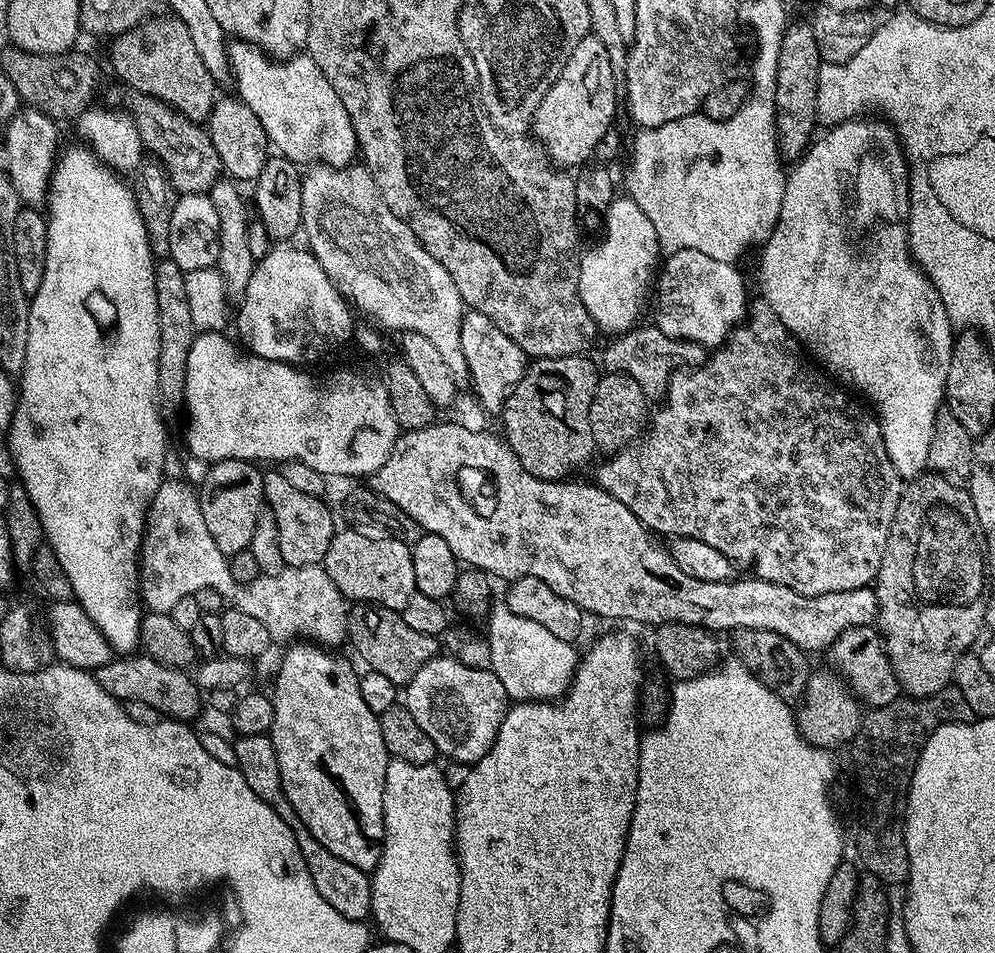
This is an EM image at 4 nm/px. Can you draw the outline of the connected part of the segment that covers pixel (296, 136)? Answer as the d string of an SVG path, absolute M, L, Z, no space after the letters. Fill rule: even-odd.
M236 38L228 46L228 63L231 79L236 79L235 95L254 110L258 122L262 122L262 130L266 130L269 145L279 155L298 166L328 164L332 168L346 168L357 159L356 131L350 122L350 114L346 106L342 106L342 98L338 98L334 86L326 82L326 74L318 70L318 62L314 62L314 58L307 54L289 56L287 60L269 58L260 48Z

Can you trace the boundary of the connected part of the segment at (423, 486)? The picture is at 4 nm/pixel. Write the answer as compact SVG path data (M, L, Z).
M433 422L413 432L401 431L394 442L394 450L390 450L390 458L386 458L384 465L372 473L370 486L378 494L390 498L390 502L394 502L394 506L406 510L406 514L410 514L410 518L414 518L414 522L418 522L421 530L430 534L438 534L438 538L444 539L450 545L450 550L454 550L457 561L469 569L486 572L489 577L495 579L497 576L498 579L504 580L503 582L533 576L542 582L546 582L546 586L550 586L550 590L554 590L554 594L562 594L562 598L574 602L579 606L581 613L584 614L593 612L596 616L606 616L610 620L633 620L636 624L652 624L651 626L674 623L693 624L713 634L721 634L720 632L731 634L738 628L774 630L774 634L782 634L794 646L798 646L809 654L827 650L836 641L838 634L842 634L854 626L872 624L877 619L880 607L876 601L875 591L871 587L807 596L790 590L790 586L782 586L778 582L766 582L755 578L747 578L748 580L733 578L726 582L702 582L698 578L690 578L690 574L683 572L678 566L678 562L674 562L671 551L665 545L663 548L662 545L656 544L657 537L650 534L649 529L645 528L642 521L625 504L618 502L618 498L614 498L606 490L597 488L595 483L568 484L572 482L540 480L524 469L522 462L518 462L518 458L510 450L508 443L501 439L499 435L496 435L497 437L491 436L488 432L479 432L476 428L467 428L464 424L440 423Z

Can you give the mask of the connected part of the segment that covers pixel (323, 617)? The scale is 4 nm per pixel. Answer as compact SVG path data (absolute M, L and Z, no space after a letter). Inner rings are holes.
M165 478L158 486L158 490L154 494L154 498L148 504L148 515L144 517L144 539L140 542L140 599L143 607L148 612L166 612L171 613L173 606L178 603L178 598L186 598L187 596L195 596L196 592L200 590L216 590L217 594L224 599L231 607L242 610L246 614L251 614L254 618L258 618L258 622L262 622L262 626L266 626L266 630L270 630L270 638L273 642L292 642L299 638L304 642L311 642L321 645L329 650L339 649L339 644L342 645L348 638L348 609L349 605L346 603L345 596L338 590L338 586L334 586L334 582L328 577L323 567L311 564L310 566L302 566L301 568L290 568L285 566L282 571L273 576L266 576L261 574L254 582L249 584L240 584L234 578L234 574L230 574L230 566L228 565L228 557L222 554L222 550L218 550L218 546L214 546L214 542L210 538L210 530L206 530L206 518L202 518L202 506L200 505L200 497L197 489L192 488L184 480L172 480L172 478Z

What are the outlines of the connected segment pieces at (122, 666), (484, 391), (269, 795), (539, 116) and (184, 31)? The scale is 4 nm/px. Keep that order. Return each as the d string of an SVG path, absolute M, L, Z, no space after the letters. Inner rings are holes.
M124 654L103 664L94 672L98 686L121 702L146 702L154 706L161 717L176 722L192 722L202 708L202 692L195 679L185 669L171 668L143 654Z
M465 311L460 337L462 354L466 354L470 384L476 387L476 396L480 399L481 406L490 412L499 413L516 383L524 376L526 357L523 350L506 334L502 334L500 327L481 312Z
M271 735L236 736L234 743L236 769L240 771L242 778L246 778L246 782L250 782L250 790L254 790L254 794L258 794L258 798L269 804L280 815L282 822L290 826L298 842L298 850L302 850L306 870L310 870L310 878L314 878L314 886L318 886L318 894L322 894L322 898L326 898L326 902L330 902L330 906L334 906L338 914L351 920L367 921L372 916L374 899L369 873L358 870L358 866L352 866L350 862L342 862L338 854L330 854L330 850L326 850L326 846L322 846L322 842L318 842L318 838L314 838L310 830L306 830L302 818L298 818L294 806L290 806L290 798L286 798L282 790L282 774L278 770L278 754L274 754Z
M591 34L582 38L574 46L574 54L570 54L566 66L562 66L562 74L546 90L546 98L542 98L532 120L531 131L553 165L572 170L575 164L587 165L595 157L602 134L615 121L612 119L616 116L616 88L618 92L606 46Z
M153 15L111 41L108 56L112 59L112 68L122 83L129 84L132 92L153 96L191 120L207 121L218 99L218 81L206 70L206 62L198 55L188 27L176 15L160 15Z

